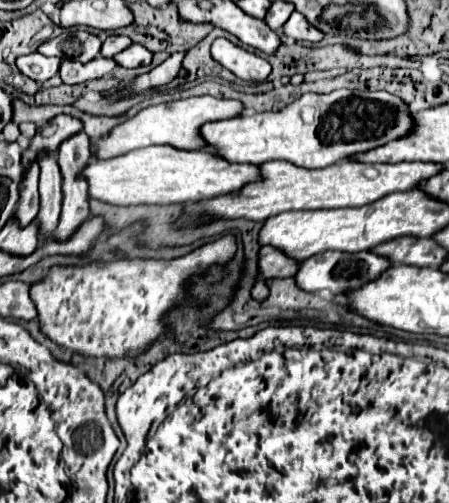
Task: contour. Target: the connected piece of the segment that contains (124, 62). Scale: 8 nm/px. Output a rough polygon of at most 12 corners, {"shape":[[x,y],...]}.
{"shape":[[130,46],[116,54],[116,64],[124,68],[148,66],[152,52],[144,46]]}

